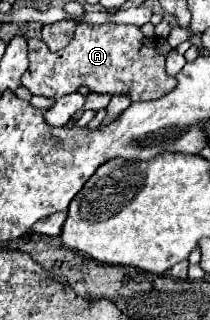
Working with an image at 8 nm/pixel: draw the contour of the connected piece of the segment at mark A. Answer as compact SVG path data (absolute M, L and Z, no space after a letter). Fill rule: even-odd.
M78 24L76 34L72 42L58 52L50 52L48 46L42 40L28 40L28 58L30 66L22 76L22 84L38 96L50 96L50 98L62 98L66 94L76 92L80 86L88 86L92 92L102 92L102 94L124 94L130 92L132 100L154 100L158 96L164 96L168 90L176 86L176 78L168 76L164 72L164 56L160 56L154 48L154 40L144 38L138 26L118 26L118 24Z

